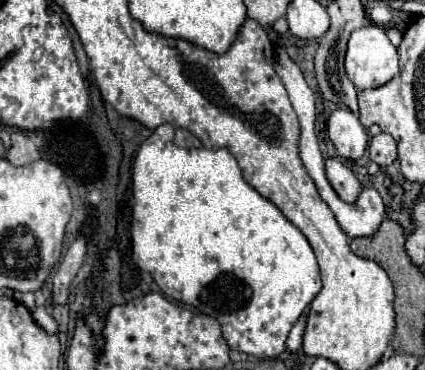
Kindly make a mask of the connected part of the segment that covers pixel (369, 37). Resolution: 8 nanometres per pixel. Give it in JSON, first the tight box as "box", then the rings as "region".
{"box":[345,24,399,90],"region":[[[369,24],[351,32],[347,44],[347,56],[345,56],[345,72],[357,90],[379,88],[399,72],[397,48],[389,42],[383,28],[379,28],[377,24]]]}

